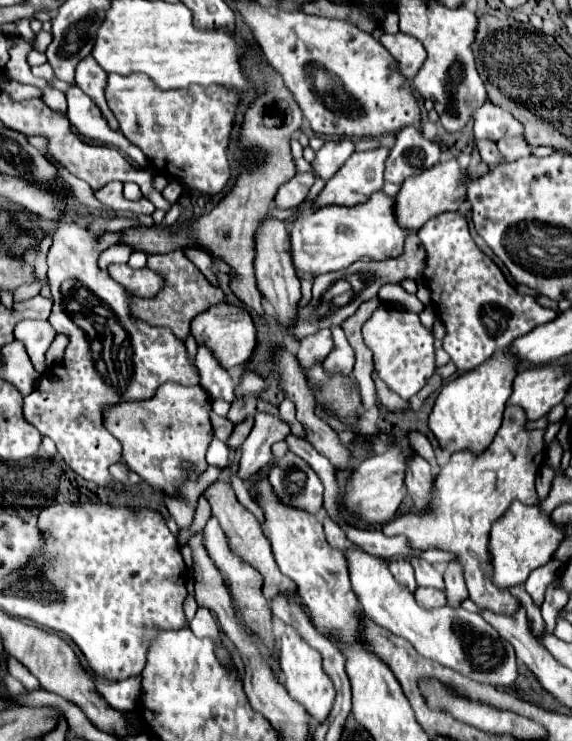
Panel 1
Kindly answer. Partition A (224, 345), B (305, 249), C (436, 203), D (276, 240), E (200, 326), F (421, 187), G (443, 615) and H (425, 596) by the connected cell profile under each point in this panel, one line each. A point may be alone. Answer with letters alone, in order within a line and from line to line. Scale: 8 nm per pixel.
A E
B
C F
D
G
H

